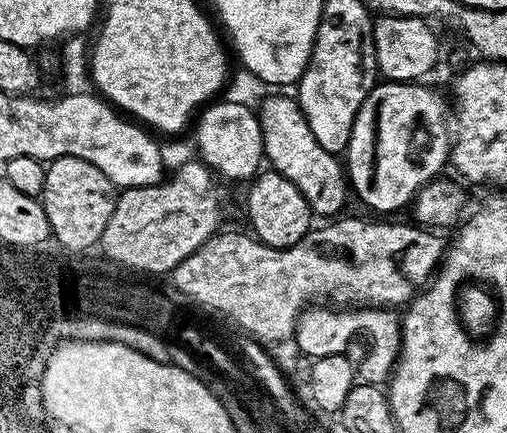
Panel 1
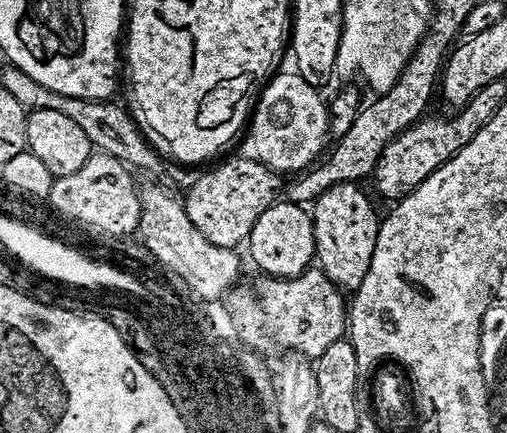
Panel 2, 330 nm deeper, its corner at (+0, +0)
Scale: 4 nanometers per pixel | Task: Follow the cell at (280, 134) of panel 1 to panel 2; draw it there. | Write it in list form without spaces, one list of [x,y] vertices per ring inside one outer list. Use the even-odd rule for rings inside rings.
[[[356,182],[332,185],[317,197],[310,208],[318,267],[341,290],[355,290],[362,286],[362,278],[366,278],[366,270],[370,270],[370,258],[374,258],[380,229],[378,215],[372,209],[367,194],[359,187],[361,185]]]

